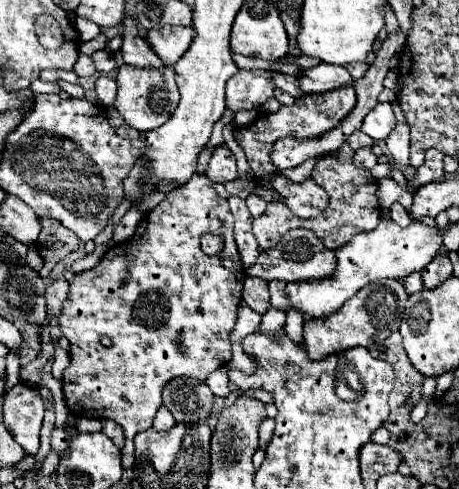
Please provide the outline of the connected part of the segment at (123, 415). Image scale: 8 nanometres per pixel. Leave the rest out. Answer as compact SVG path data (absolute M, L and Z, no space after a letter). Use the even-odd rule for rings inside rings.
M194 176L180 190L168 192L146 216L148 218L142 218L138 224L134 238L116 244L94 268L70 280L70 298L66 298L60 312L60 328L70 342L70 366L62 376L66 406L74 416L114 420L122 426L126 436L126 456L122 456L124 468L134 466L132 440L136 432L152 426L154 414L162 406L162 388L168 380L176 376L206 380L210 372L230 362L232 352L228 336L236 324L236 310L242 300L242 282L246 276L234 242L232 212L206 176ZM204 232L214 232L224 238L226 246L222 254L206 256L202 252L200 236ZM100 336L108 336L112 344L108 348L102 346ZM176 338L182 346L174 344Z

